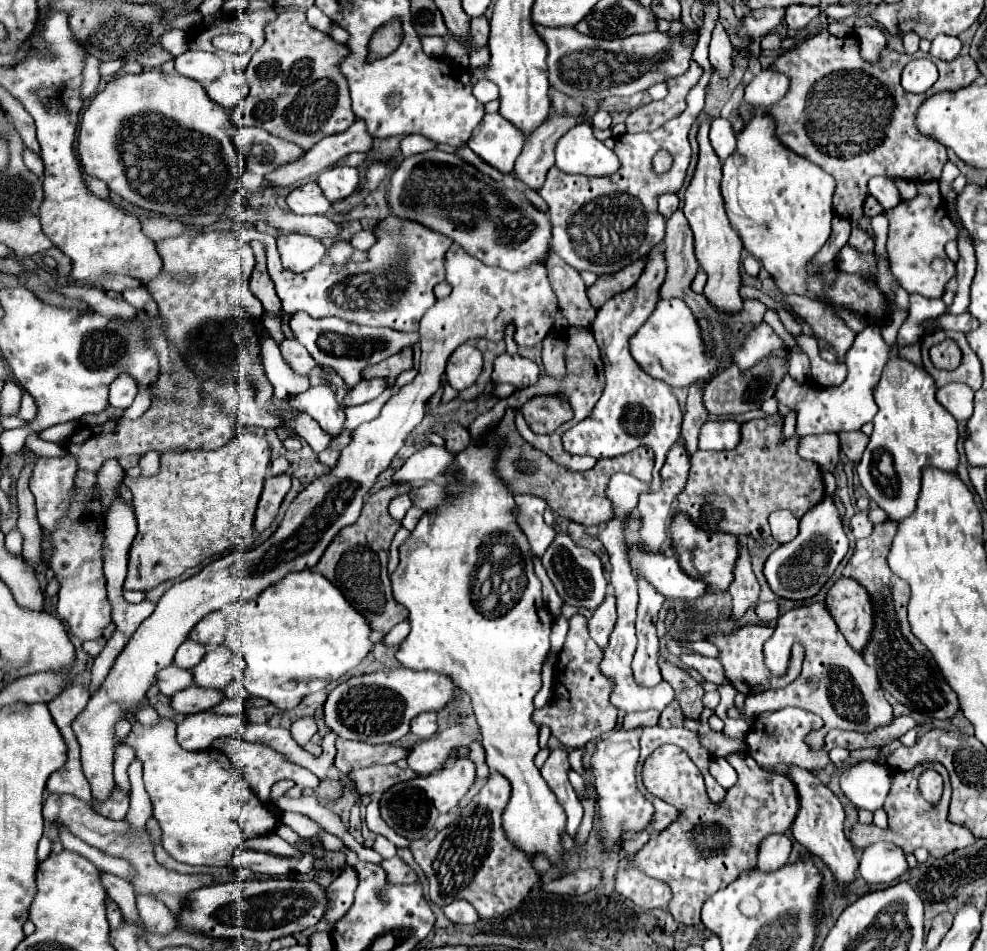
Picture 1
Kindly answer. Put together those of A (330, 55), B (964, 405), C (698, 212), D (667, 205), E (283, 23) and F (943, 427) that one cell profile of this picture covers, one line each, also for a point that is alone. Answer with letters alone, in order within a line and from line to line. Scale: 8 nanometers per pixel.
A E
B
C
D
F

